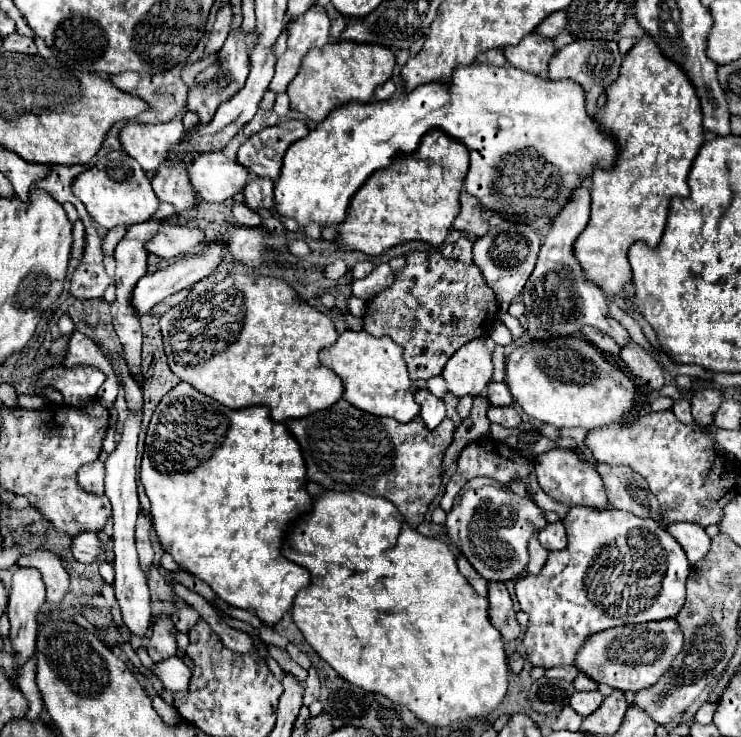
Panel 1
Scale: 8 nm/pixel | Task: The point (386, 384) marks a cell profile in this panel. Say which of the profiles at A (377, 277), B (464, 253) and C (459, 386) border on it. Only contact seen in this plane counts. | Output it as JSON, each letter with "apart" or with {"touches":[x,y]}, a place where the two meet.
{"A":"apart","B":{"touches":[398,344]},"C":"apart"}

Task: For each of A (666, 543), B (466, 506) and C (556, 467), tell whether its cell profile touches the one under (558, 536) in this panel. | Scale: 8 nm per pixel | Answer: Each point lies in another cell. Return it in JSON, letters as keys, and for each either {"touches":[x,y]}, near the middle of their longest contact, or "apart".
{"A":{"touches":[566,538]},"B":{"touches":[542,529]},"C":"apart"}

